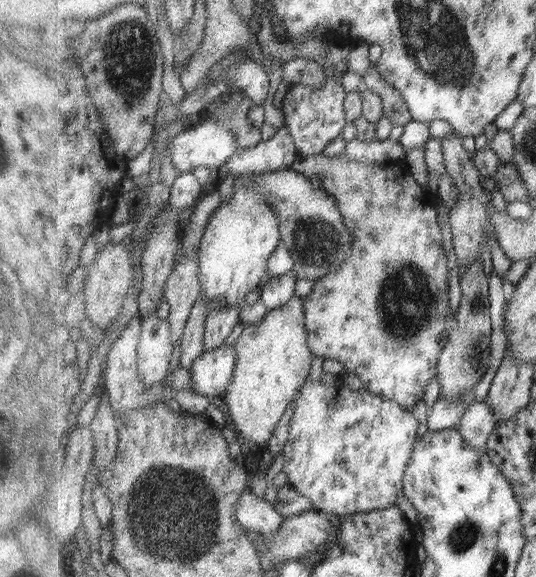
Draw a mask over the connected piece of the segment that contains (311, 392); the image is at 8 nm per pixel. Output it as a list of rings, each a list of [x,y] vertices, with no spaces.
[[[336,377],[336,381],[332,384],[322,384],[320,380],[314,382],[306,382],[303,384],[294,401],[294,413],[290,421],[288,429],[288,439],[282,449],[284,455],[284,466],[282,470],[289,477],[288,483],[294,486],[294,489],[305,495],[315,505],[315,509],[320,512],[330,513],[334,517],[349,516],[353,513],[371,512],[379,509],[388,509],[390,506],[398,506],[398,500],[403,493],[403,479],[405,469],[409,464],[413,454],[413,447],[416,443],[418,435],[418,419],[412,415],[410,410],[398,405],[398,402],[380,397],[367,389],[360,388],[352,391],[349,386],[341,382],[342,377]]]

